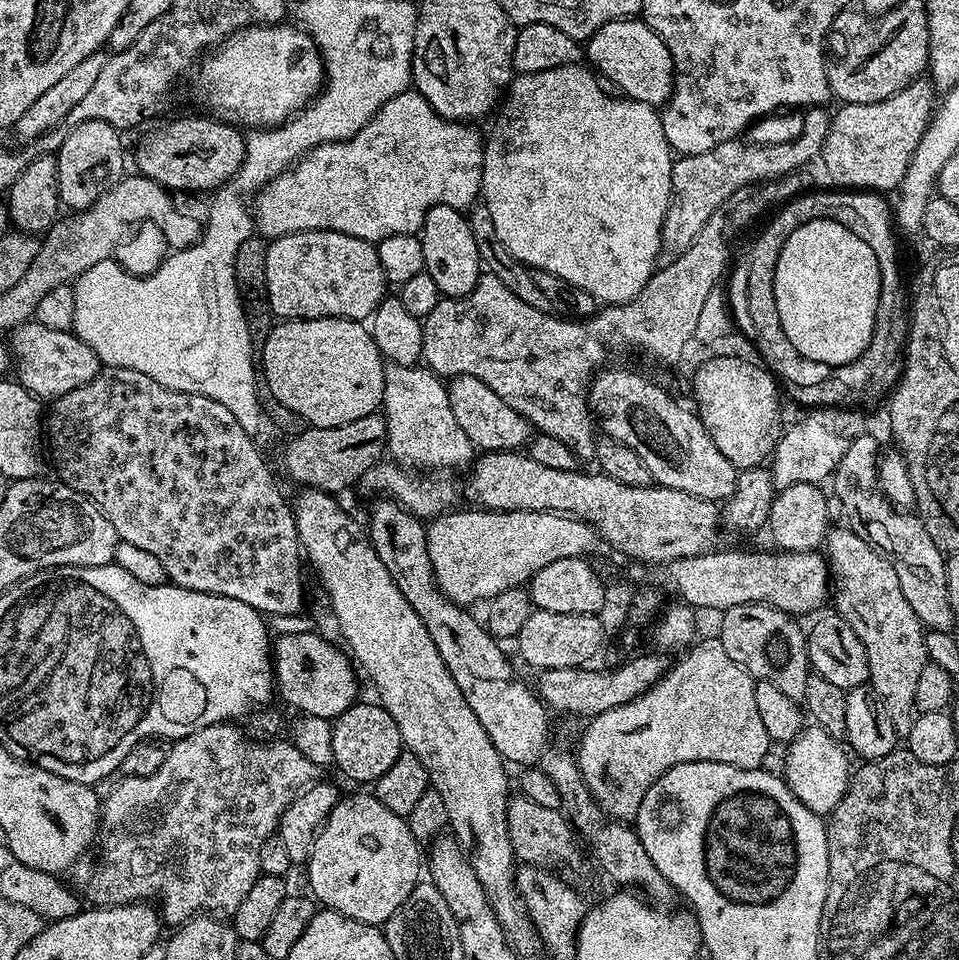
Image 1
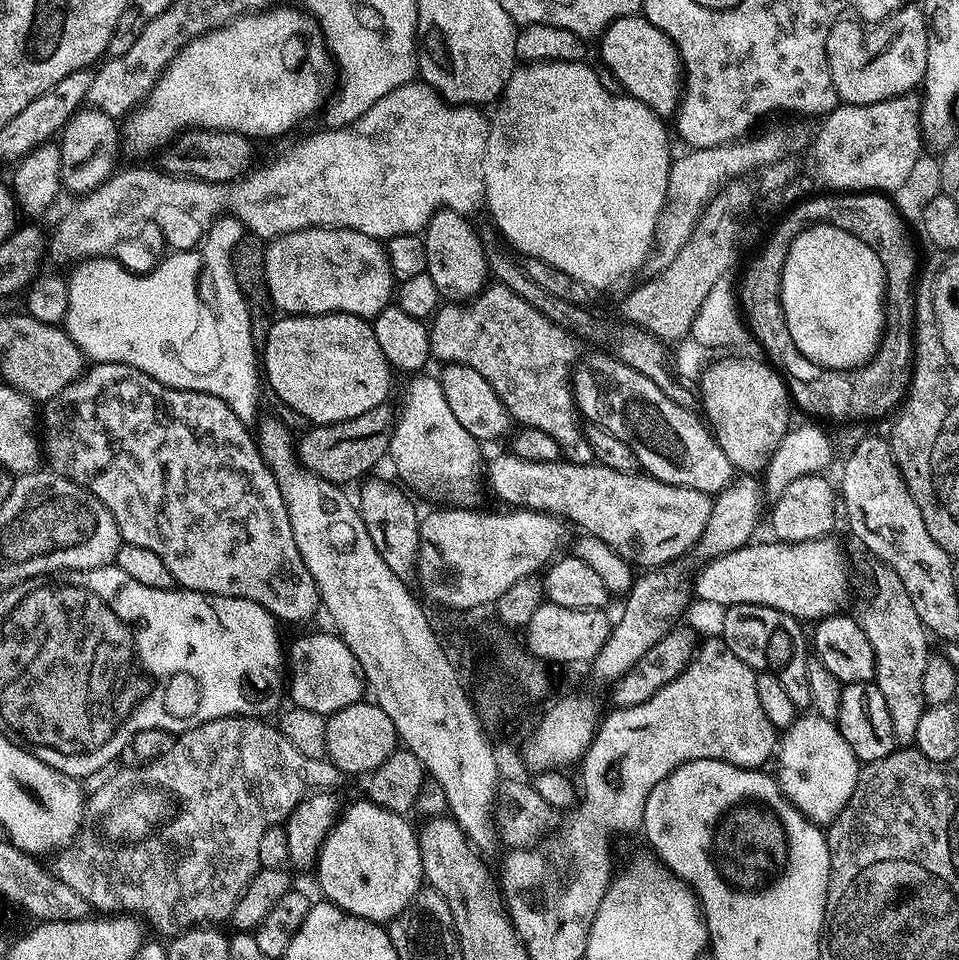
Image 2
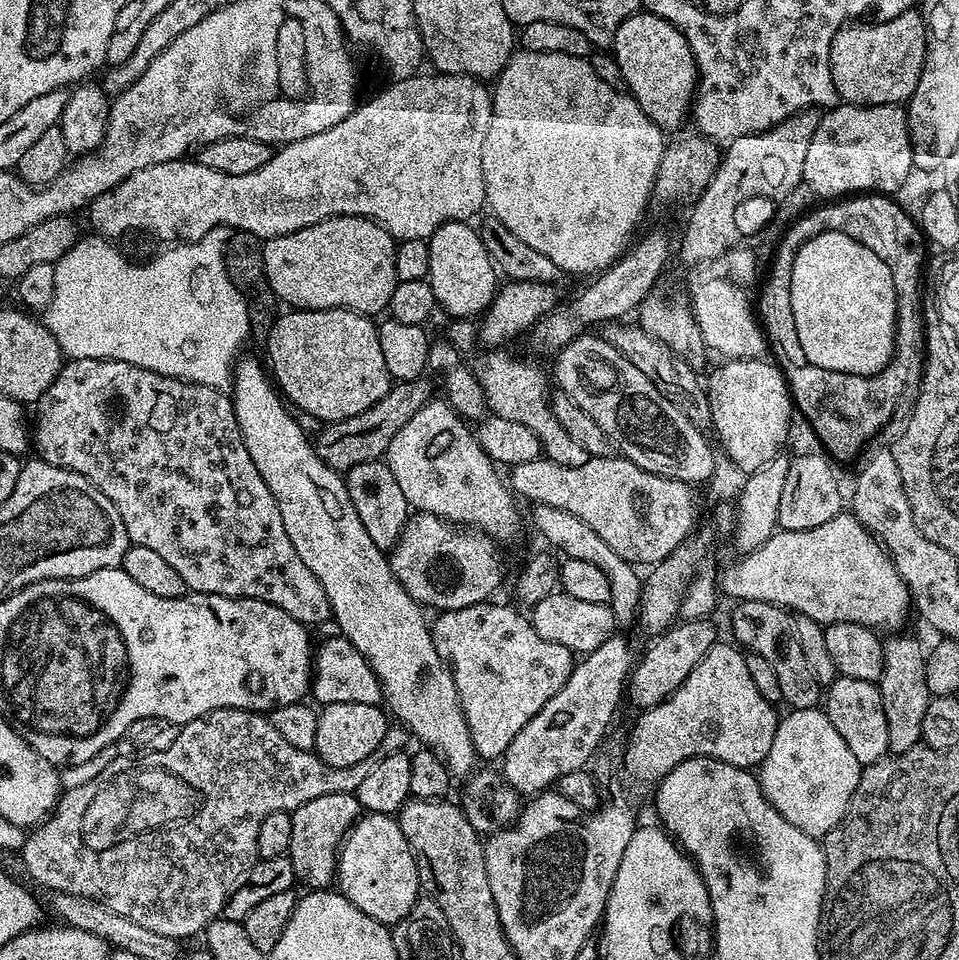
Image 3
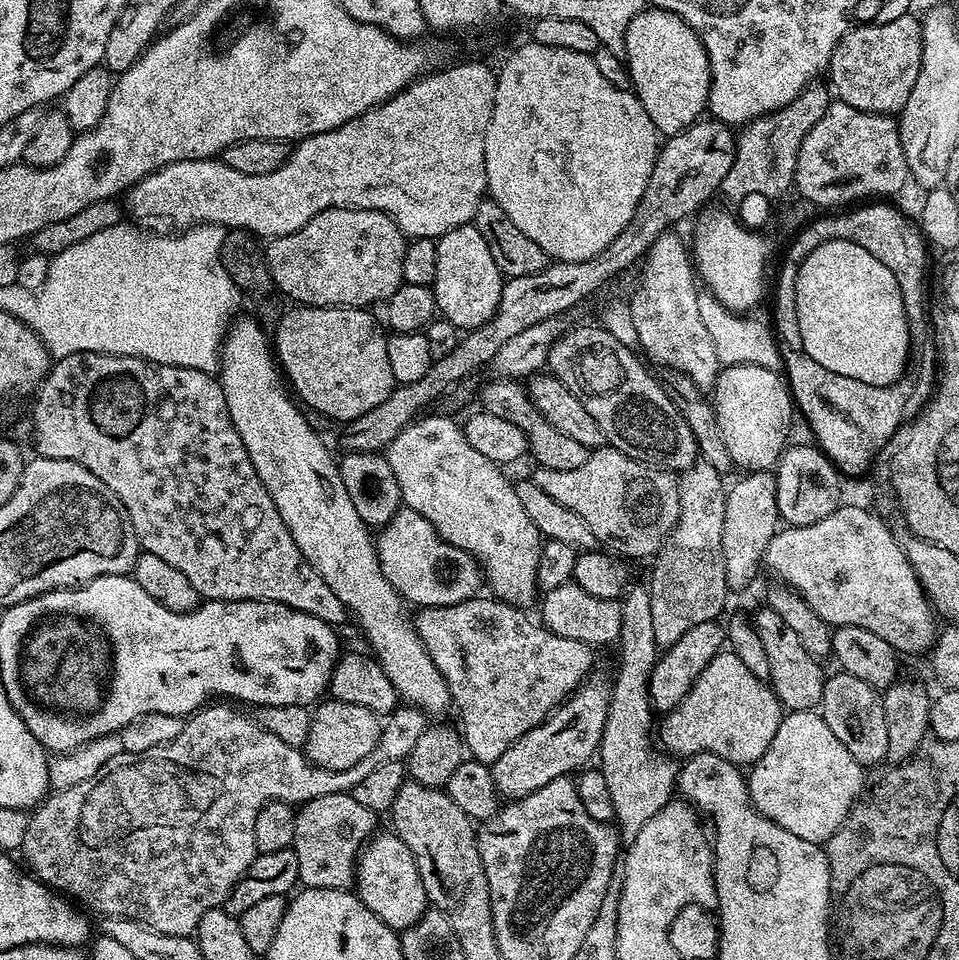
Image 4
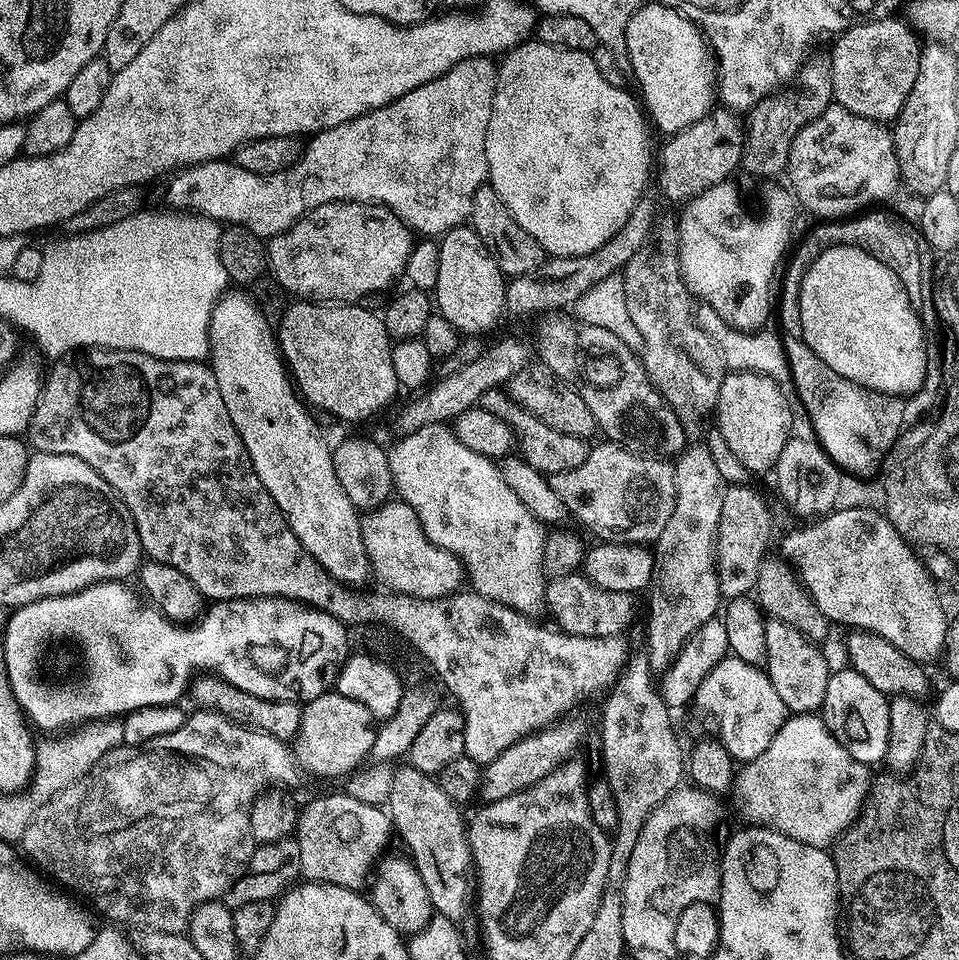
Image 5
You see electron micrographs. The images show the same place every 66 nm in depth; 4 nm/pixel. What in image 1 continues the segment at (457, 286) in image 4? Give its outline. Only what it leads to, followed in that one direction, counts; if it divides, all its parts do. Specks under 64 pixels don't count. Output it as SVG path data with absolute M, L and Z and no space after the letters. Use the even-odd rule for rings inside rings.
M445 204L434 206L426 214L418 235L422 242L422 254L426 254L424 271L430 274L430 278L434 278L434 286L438 286L441 297L470 294L470 290L474 290L474 286L480 281L482 265L467 215L461 209Z

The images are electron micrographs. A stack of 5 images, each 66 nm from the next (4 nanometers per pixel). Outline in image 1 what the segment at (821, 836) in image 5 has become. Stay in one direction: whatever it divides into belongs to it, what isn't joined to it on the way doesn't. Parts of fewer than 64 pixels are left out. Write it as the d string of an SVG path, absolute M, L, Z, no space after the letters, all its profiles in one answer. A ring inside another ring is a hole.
M805 726L787 748L782 776L788 781L788 788L811 812L821 818L827 817L838 806L838 802L842 802L848 789L850 767L848 768L849 753L845 745L825 728Z

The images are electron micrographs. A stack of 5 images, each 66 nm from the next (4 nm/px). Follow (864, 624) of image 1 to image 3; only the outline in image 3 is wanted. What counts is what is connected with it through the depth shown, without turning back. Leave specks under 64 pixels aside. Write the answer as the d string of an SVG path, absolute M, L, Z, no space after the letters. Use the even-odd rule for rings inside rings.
M892 634L883 641L884 668L880 671L878 687L882 698L882 710L886 710L886 738L888 751L897 756L910 750L922 740L922 718L926 718L926 706L930 693L926 686L925 649L912 636Z

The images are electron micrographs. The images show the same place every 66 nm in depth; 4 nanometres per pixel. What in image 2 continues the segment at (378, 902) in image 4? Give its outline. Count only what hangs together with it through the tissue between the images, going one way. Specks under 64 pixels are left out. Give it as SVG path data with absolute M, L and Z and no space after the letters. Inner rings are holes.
M361 798L349 808L347 805L324 840L314 869L314 875L320 879L320 888L324 891L323 899L358 918L377 922L391 922L395 916L402 914L402 910L406 910L406 906L420 891L424 880L418 832L408 822L405 817L394 814L367 798Z

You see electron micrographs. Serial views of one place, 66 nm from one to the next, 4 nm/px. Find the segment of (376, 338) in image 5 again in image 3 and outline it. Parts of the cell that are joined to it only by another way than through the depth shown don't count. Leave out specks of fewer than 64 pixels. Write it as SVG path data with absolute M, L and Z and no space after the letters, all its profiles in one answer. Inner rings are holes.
M305 308L285 313L285 316L284 313L277 315L276 325L270 330L266 347L267 363L270 365L275 387L283 393L289 405L297 404L306 415L324 420L320 422L335 422L354 418L354 414L362 414L362 410L370 410L370 406L377 404L386 395L394 381L382 358L382 346L378 342L380 329L375 323L372 325L373 321L369 317L345 308Z

